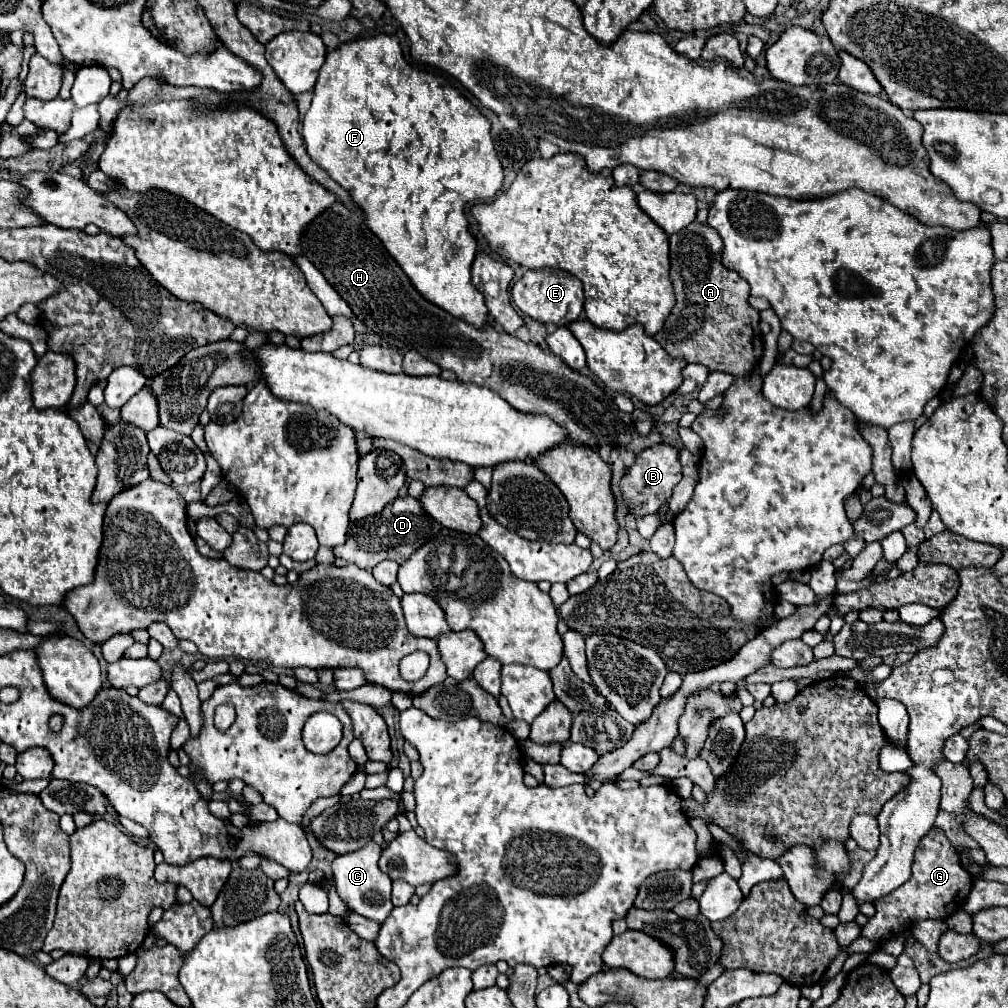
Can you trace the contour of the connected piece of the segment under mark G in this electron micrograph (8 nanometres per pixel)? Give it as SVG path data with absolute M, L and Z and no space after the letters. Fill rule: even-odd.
M932 827L922 841L918 843L914 851L914 863L912 863L912 875L910 879L900 885L898 889L890 891L888 895L874 901L876 915L868 919L868 923L862 927L862 937L874 941L878 949L890 941L894 935L904 935L912 929L914 923L924 919L946 919L948 915L956 913L964 905L964 897L968 897L972 889L972 875L960 865L956 853L950 849L948 837L938 829Z

